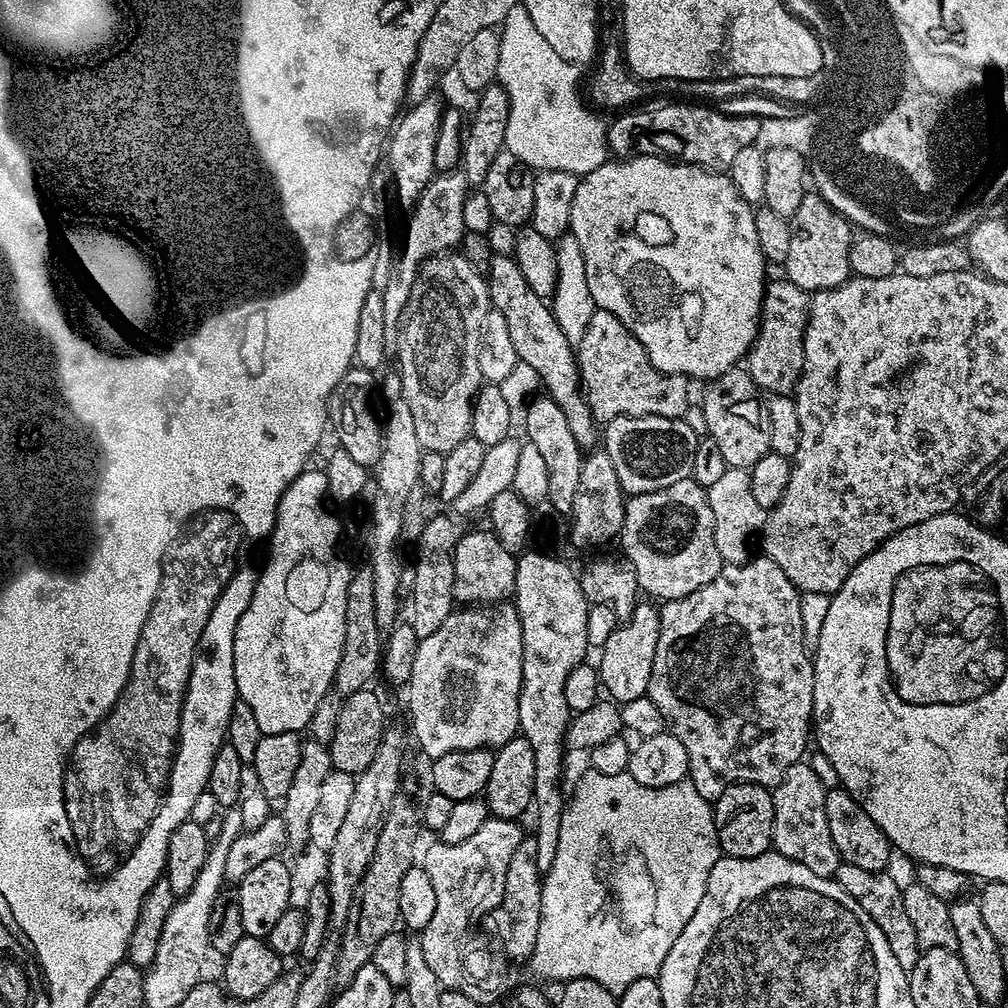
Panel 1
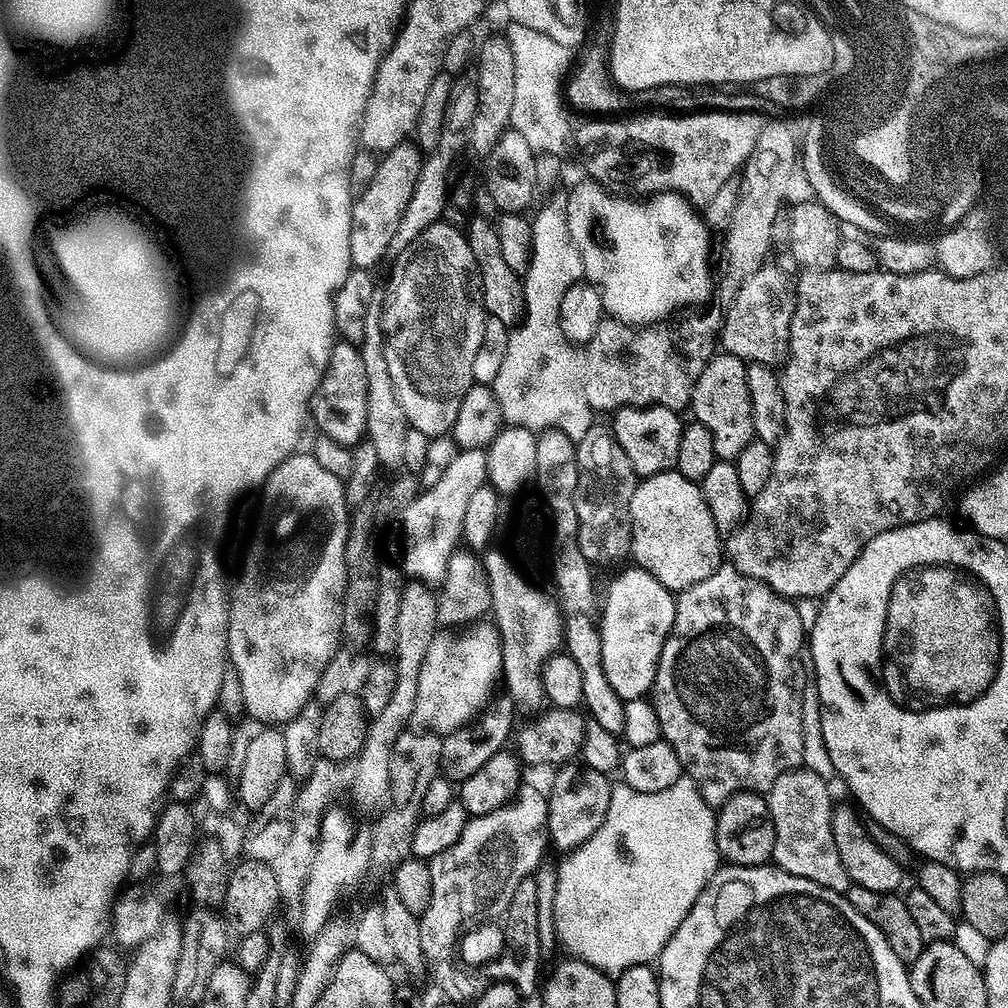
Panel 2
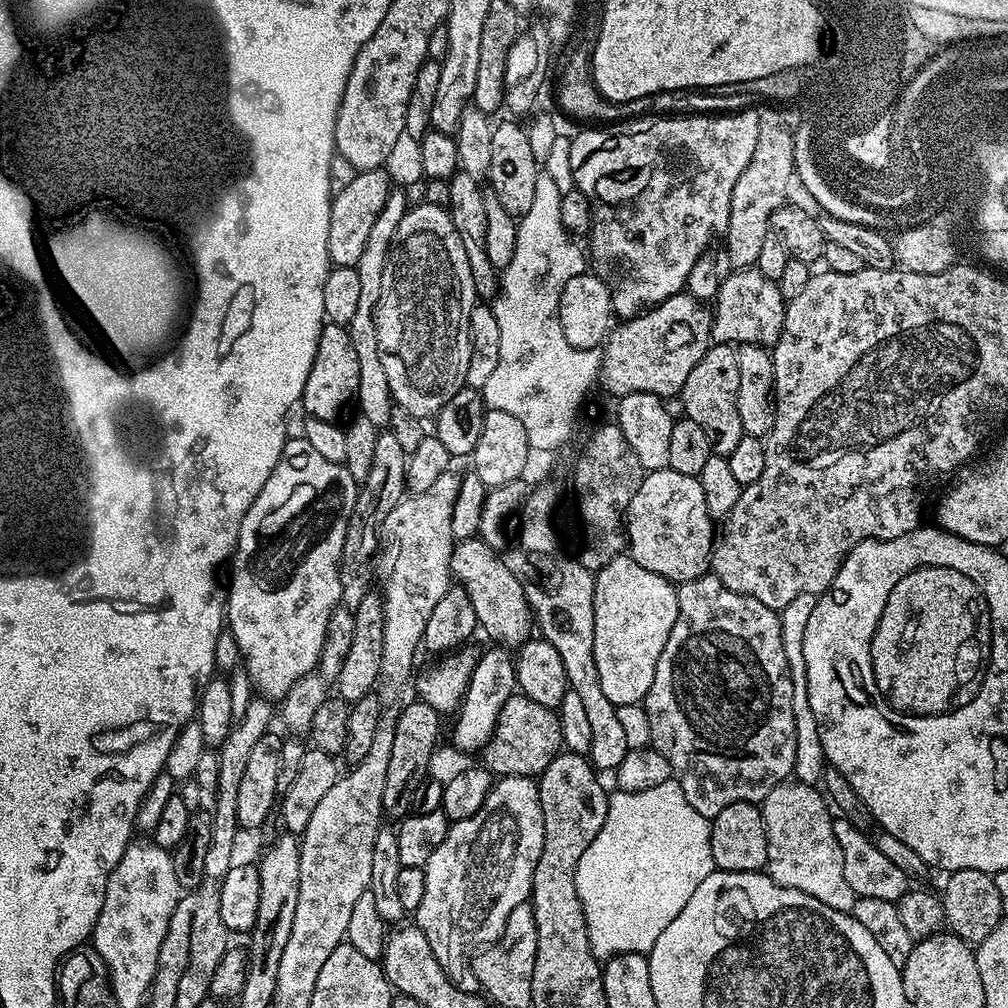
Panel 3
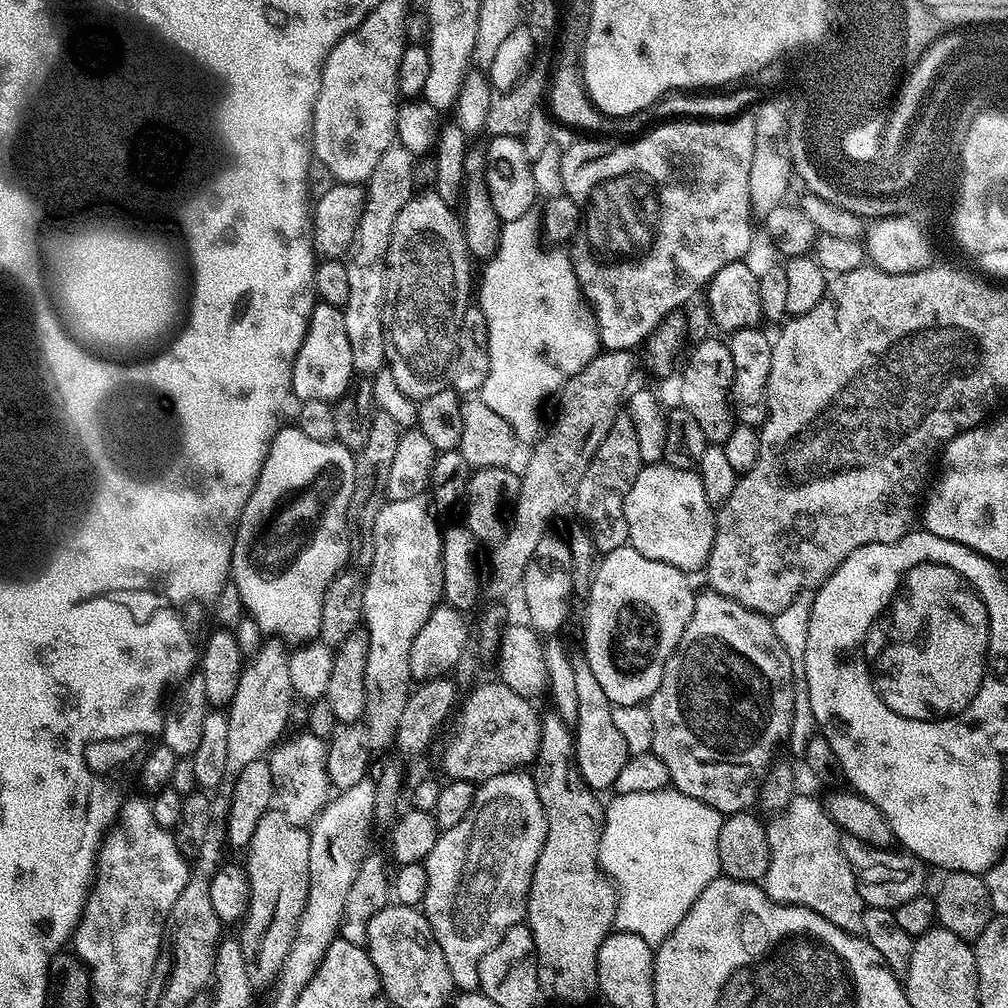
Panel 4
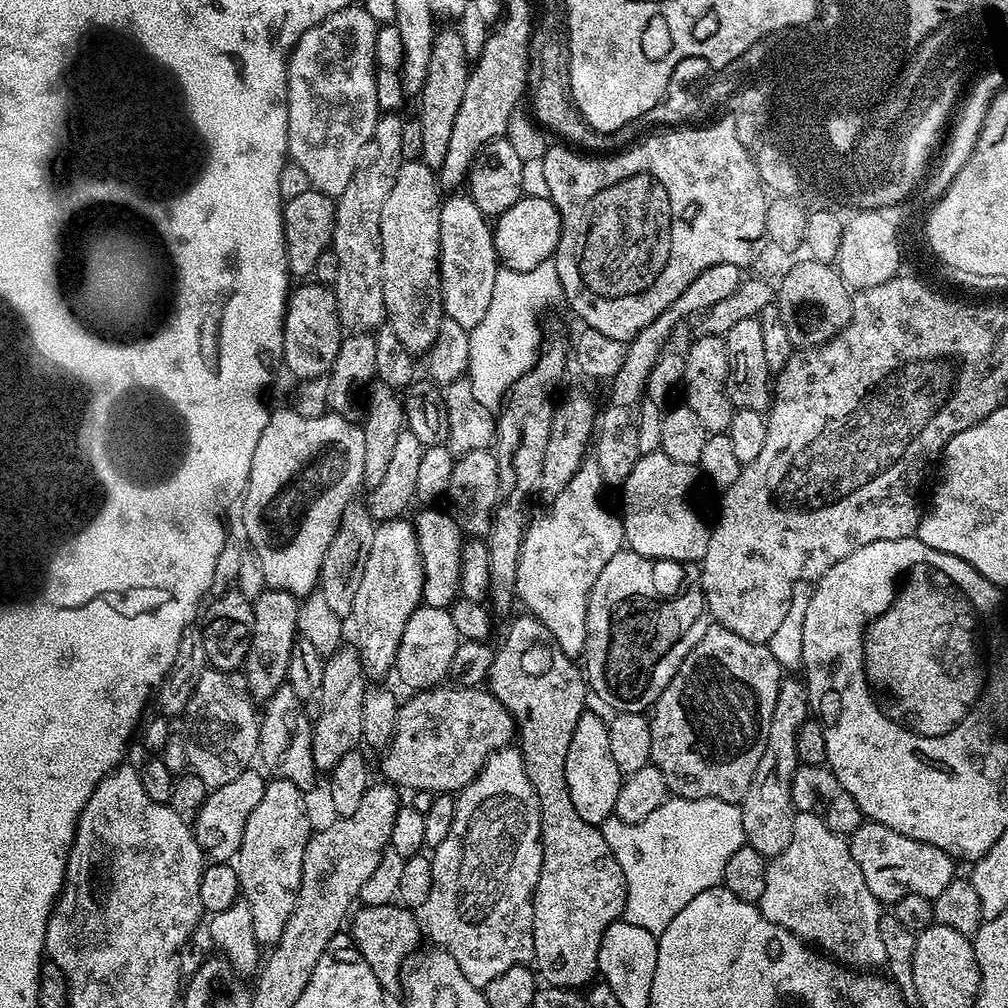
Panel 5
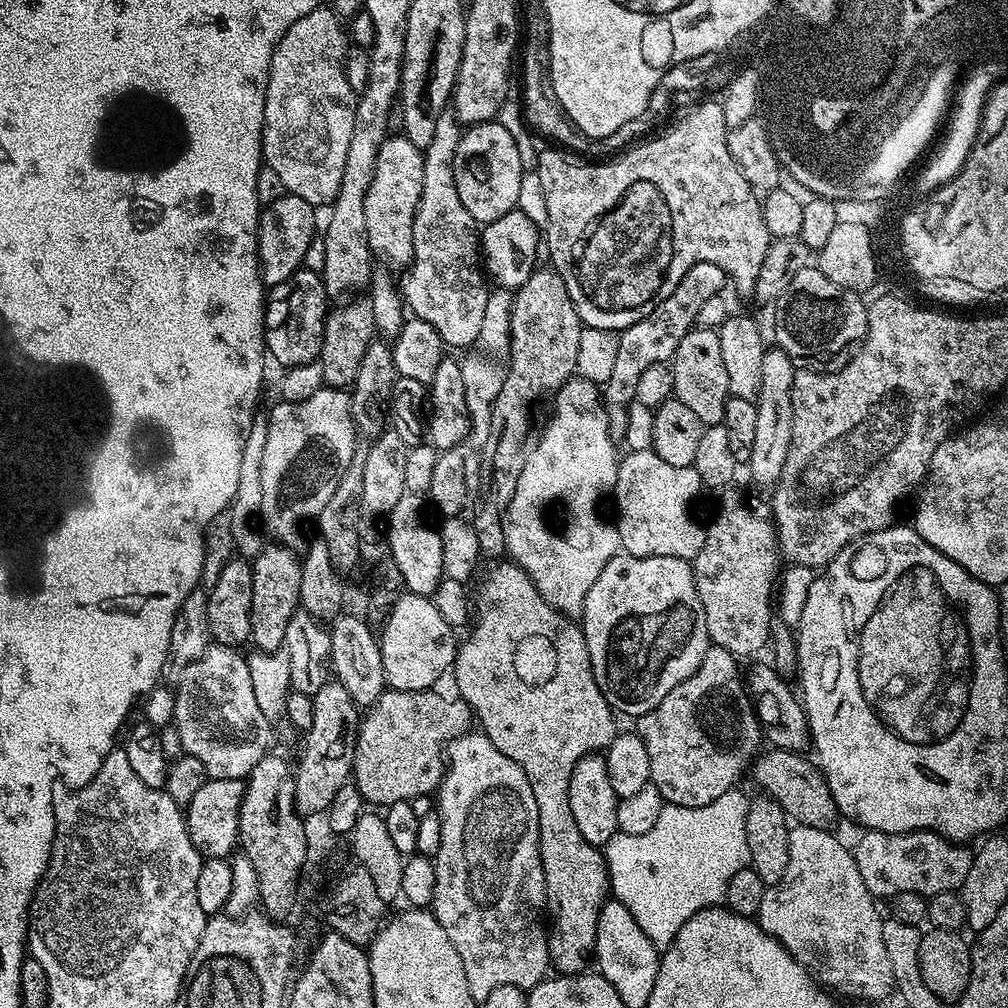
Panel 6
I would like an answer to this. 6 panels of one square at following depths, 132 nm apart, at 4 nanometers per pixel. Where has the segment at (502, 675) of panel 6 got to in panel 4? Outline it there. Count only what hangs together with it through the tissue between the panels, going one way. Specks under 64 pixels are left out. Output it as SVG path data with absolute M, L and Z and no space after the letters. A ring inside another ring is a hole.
M557 714L545 715L540 721L540 745L538 754L530 765L534 790L538 790L538 802L546 814L546 842L538 854L534 874L528 891L526 923L534 934L534 950L540 990L545 997L561 1000L564 1004L580 1004L597 995L598 974L596 959L602 942L613 931L616 923L618 888L600 867L600 835L604 829L605 805L601 797L584 785L576 768L574 732Z

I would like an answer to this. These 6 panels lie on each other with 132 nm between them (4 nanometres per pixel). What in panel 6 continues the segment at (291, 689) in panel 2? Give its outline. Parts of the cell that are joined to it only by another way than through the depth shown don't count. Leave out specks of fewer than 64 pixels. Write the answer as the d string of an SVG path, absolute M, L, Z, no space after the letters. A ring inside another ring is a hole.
M322 387L314 390L310 398L302 402L276 402L272 412L267 413L268 431L263 451L261 480L262 502L258 513L264 519L264 528L273 541L285 546L295 546L300 540L300 523L316 518L334 495L339 479L350 465L358 433L352 425L348 409L349 393L342 388Z

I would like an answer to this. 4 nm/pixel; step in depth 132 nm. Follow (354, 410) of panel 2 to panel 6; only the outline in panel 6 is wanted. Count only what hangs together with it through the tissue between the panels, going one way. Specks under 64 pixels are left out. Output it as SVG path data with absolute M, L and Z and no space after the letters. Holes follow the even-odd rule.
M303 267L290 274L286 282L271 285L264 310L264 346L267 355L271 359L273 356L284 368L319 360L329 311L330 297L321 273Z

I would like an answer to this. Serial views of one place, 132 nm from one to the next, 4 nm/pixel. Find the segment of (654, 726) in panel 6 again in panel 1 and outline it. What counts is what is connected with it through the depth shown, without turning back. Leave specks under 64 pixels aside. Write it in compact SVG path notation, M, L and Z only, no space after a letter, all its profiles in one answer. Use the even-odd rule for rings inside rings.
M756 554L745 564L724 564L714 582L706 582L706 586L694 590L694 594L686 594L677 600L666 600L659 605L658 650L654 650L654 670L650 670L650 686L646 694L652 699L654 706L662 710L665 729L671 732L674 738L678 738L682 746L686 746L687 779L691 780L694 790L698 790L698 794L702 794L702 798L710 802L714 802L722 794L722 790L726 790L731 784L760 784L763 788L775 789L776 785L782 782L786 770L801 763L809 751L814 670L813 657L802 634L801 595L800 589L794 586L794 582L790 582L790 578L786 578L786 574L782 574L780 567L771 558Z

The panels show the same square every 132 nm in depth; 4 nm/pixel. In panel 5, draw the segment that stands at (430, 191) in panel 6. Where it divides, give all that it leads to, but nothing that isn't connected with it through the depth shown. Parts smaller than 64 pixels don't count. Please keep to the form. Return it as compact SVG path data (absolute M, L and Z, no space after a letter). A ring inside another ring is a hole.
M452 194L440 205L440 298L444 303L444 315L449 320L458 322L458 326L470 330L482 322L482 317L486 315L486 310L490 306L490 298L494 298L494 278L498 271L498 261L494 250L494 238L492 237L493 225L486 219L484 213L478 210L478 206L467 194Z

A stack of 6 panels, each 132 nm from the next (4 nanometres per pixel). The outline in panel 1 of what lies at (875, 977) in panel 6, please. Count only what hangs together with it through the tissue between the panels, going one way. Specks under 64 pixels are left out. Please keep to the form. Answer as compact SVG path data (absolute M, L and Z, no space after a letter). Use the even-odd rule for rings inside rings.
M801 762L790 766L790 770L786 770L786 774L782 778L782 782L777 784L772 792L772 801L774 802L774 826L772 827L772 848L780 852L786 858L790 858L794 862L802 862L802 866L806 866L813 874L819 876L835 877L838 866L842 863L838 850L834 846L834 838L830 838L830 826L826 823L826 790L822 786L822 782L818 782L818 774L814 774L811 763Z

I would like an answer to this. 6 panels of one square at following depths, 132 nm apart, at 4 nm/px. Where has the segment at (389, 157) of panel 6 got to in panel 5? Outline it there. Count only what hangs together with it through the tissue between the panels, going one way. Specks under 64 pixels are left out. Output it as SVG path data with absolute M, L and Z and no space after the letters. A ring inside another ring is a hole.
M412 160L401 163L394 190L390 190L390 195L386 197L386 203L382 206L380 215L380 249L382 250L382 294L384 295L384 315L387 327L391 328L402 346L411 354L427 353L440 333L440 323L446 319L444 315L444 303L440 298L440 205L442 203L442 193L438 183L438 176L433 169L426 167L420 160Z

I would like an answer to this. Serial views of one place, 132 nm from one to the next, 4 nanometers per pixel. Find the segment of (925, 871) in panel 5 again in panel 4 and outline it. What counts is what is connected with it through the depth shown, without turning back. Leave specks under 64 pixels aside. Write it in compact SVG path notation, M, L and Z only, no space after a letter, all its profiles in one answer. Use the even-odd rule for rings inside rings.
M841 835L842 854L850 862L850 870L856 875L858 894L862 894L865 905L870 908L896 909L902 902L921 895L924 888L924 871L926 865L910 852L895 850L891 847L875 848L853 836Z

